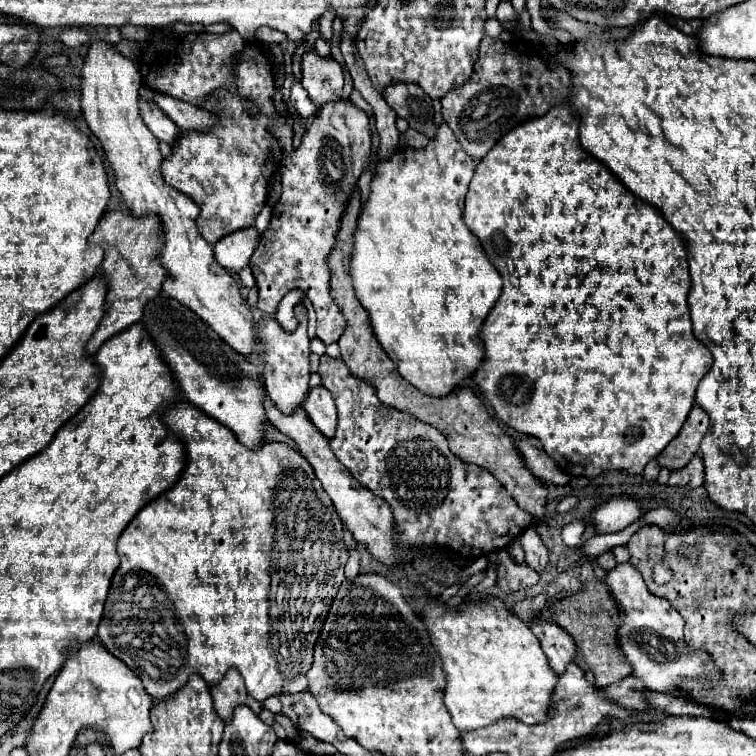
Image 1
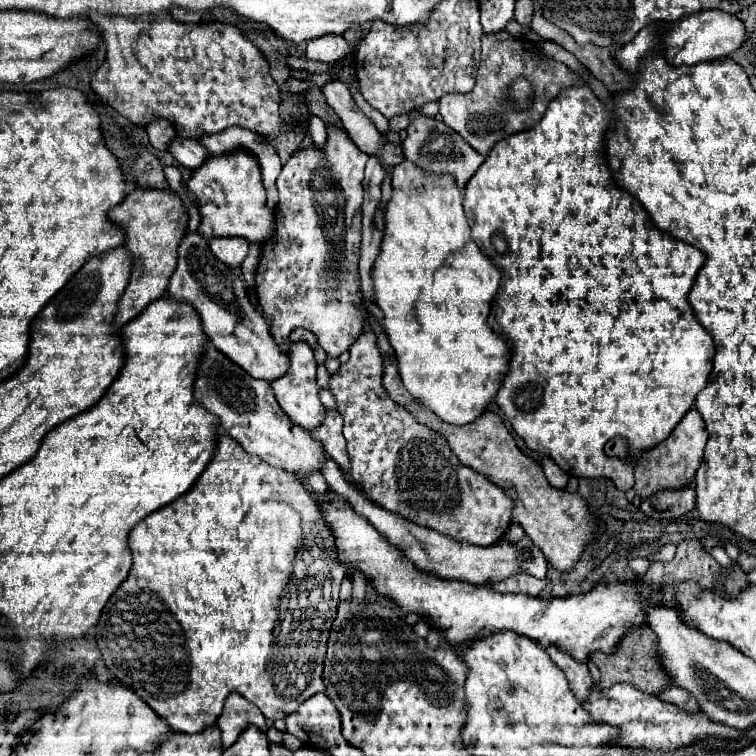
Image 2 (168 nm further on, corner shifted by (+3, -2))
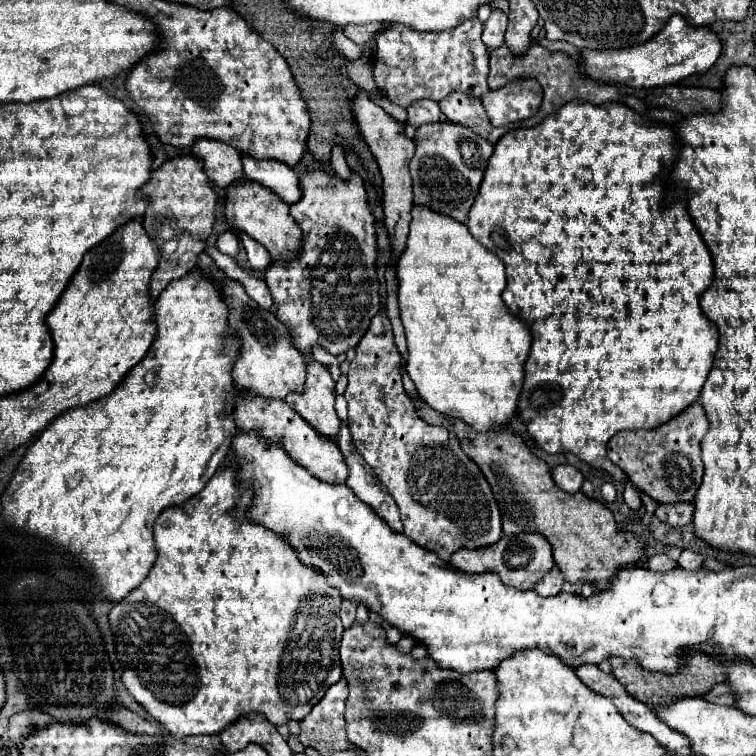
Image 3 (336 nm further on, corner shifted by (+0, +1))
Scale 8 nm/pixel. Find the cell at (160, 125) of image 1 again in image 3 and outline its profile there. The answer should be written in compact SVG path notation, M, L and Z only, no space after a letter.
M198 140L192 146L192 154L204 160L204 170L208 178L220 186L228 188L232 184L244 182L244 166L240 164L240 152L218 140Z

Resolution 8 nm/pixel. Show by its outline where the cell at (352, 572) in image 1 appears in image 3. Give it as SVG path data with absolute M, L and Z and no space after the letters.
M344 600L342 608L340 608L340 618L344 622L344 628L350 628L354 624L354 620L356 620L356 604Z

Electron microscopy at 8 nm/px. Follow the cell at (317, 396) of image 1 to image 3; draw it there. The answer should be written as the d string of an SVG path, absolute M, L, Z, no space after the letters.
M342 424L340 430L340 438L338 438L338 448L344 454L350 474L348 474L348 486L354 490L354 494L366 502L368 506L374 508L374 512L394 530L394 532L402 532L402 522L400 522L400 514L398 514L398 506L394 502L394 498L390 496L390 492L378 482L376 474L372 472L372 468L364 462L364 458L360 454L354 454L352 448L352 436L348 432L348 426Z

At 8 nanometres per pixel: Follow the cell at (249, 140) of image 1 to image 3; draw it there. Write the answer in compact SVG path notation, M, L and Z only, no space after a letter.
M248 180L244 184L230 186L226 202L226 218L230 226L248 232L250 238L264 244L274 262L288 260L288 256L296 256L296 248L300 248L300 228L296 228L296 220L292 220L288 204L284 204L276 194L262 188L260 184Z

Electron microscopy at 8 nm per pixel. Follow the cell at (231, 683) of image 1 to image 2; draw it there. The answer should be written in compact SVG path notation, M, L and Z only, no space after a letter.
M233 691L233 695L229 695L229 699L225 699L221 719L217 719L217 725L223 733L223 747L233 745L237 741L239 733L249 723L257 725L261 731L267 731L267 721L261 715L261 711L257 707L253 707L253 703L249 703L245 697L237 695L237 691Z

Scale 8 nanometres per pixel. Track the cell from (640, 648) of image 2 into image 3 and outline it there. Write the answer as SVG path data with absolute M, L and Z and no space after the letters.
M688 654L688 668L684 668L682 674L652 674L644 668L640 668L640 664L632 664L628 660L620 660L620 658L610 658L610 664L614 668L614 676L618 678L620 684L628 686L628 694L632 698L636 698L638 702L646 702L650 706L656 704L668 704L668 700L676 700L676 696L704 696L706 692L710 692L716 684L724 682L728 678L728 672L724 672L724 666L714 662L710 656L700 656L700 654Z

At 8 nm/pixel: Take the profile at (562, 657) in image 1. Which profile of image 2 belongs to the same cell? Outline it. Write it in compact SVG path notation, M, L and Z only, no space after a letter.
M549 645L545 651L547 651L547 655L553 659L553 663L565 673L565 677L567 677L567 681L569 681L569 687L571 687L571 691L575 693L575 697L577 697L579 701L585 699L589 687L593 685L587 665L575 661L567 651L559 649L557 645Z

